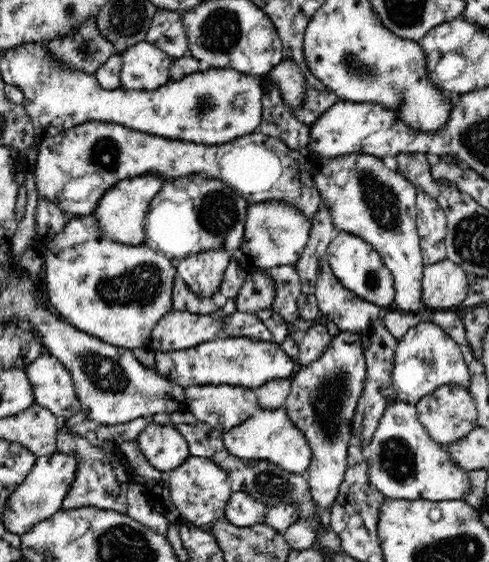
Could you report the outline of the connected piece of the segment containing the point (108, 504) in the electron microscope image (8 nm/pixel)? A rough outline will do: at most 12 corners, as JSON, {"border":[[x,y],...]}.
{"border":[[57,428],[55,453],[73,455],[59,509],[128,514],[133,476],[118,450]]}

